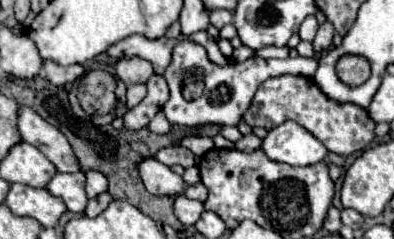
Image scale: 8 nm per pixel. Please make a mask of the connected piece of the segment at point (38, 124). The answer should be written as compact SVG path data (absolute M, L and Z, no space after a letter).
M19 107L19 133L25 143L37 147L61 173L79 171L79 161L67 141L67 137L45 119L41 119L33 109Z

